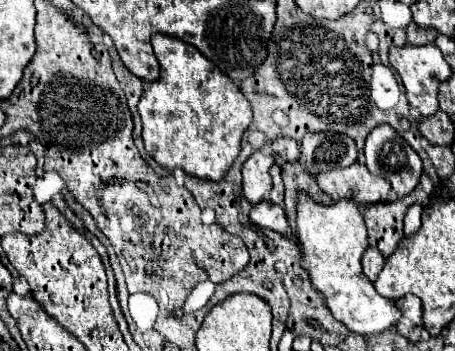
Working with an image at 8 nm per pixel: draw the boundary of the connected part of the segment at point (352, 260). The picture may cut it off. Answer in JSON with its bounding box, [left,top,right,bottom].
[295,192,401,334]

